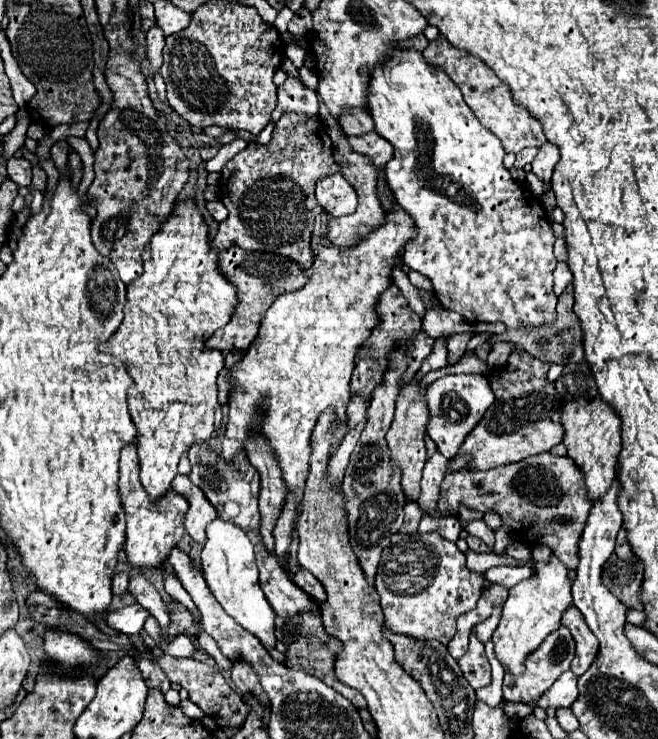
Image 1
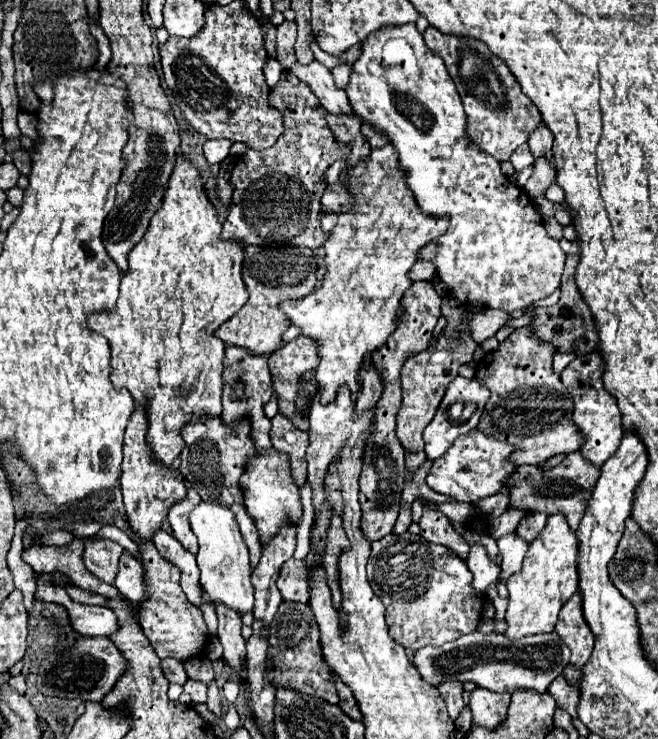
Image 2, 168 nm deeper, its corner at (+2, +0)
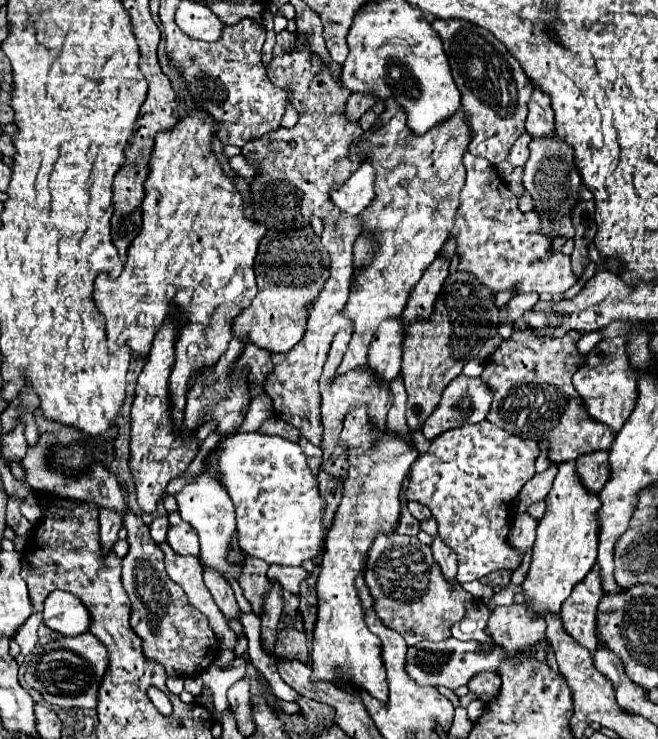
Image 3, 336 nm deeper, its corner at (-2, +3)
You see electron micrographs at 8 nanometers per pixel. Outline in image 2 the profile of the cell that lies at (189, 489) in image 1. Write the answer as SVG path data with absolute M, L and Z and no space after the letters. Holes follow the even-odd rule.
M190 488L188 490L188 496L180 502L176 502L170 512L168 512L168 522L170 522L170 528L174 532L174 538L192 554L196 554L196 548L198 548L198 540L194 536L194 532L190 530L190 524L188 524L188 512L192 512L192 508L200 502L200 496Z

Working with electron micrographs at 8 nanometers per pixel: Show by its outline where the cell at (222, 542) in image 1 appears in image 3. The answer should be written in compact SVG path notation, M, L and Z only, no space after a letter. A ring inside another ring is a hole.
M202 473L194 483L186 485L182 491L176 493L178 501L178 511L186 523L190 523L200 539L200 563L204 567L216 569L224 579L240 579L242 573L242 563L230 563L226 559L228 549L232 549L232 539L236 535L236 513L232 499L228 497L228 491L212 477Z

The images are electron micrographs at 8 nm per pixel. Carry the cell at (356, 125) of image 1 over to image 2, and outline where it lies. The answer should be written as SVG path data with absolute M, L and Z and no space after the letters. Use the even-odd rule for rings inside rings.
M312 62L308 66L302 64L294 64L292 72L296 72L296 76L300 76L300 80L304 80L312 92L318 96L320 104L330 112L330 114L340 114L340 112L352 112L350 104L348 104L348 96L344 96L344 90L336 88L332 72L322 66L320 62Z

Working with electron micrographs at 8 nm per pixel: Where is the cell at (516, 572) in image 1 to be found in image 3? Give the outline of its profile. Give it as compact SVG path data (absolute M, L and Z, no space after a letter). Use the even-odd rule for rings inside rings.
M482 421L442 433L432 441L428 453L412 463L412 479L406 497L408 501L416 499L430 507L434 519L438 521L438 535L458 553L458 583L482 579L484 575L498 569L508 569L512 573L520 566L522 553L507 542L508 529L512 523L512 503L524 483L534 477L534 461L538 455L540 447L536 441L510 435L504 429Z

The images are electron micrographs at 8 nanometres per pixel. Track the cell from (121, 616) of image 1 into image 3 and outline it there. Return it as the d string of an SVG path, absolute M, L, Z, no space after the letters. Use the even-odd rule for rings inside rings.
M52 591L44 601L44 623L62 635L80 635L88 631L92 617L86 605L68 591Z

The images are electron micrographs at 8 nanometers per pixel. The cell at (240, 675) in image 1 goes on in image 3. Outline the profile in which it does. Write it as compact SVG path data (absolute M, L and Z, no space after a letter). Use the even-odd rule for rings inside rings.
M204 567L204 583L206 587L210 589L216 605L220 607L220 611L224 613L226 621L238 621L240 619L240 607L236 603L236 597L234 597L234 591L232 587L228 585L228 581L224 581L214 569L206 569Z

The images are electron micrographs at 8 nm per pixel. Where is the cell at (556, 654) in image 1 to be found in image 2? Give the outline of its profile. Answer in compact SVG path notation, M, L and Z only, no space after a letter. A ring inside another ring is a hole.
M470 632L442 646L424 646L414 652L414 666L422 680L438 686L446 680L472 682L480 688L492 692L514 692L516 688L536 688L536 692L546 692L556 676L562 674L570 662L568 646L554 634L532 634L520 640L508 640L506 636L496 636L494 632Z

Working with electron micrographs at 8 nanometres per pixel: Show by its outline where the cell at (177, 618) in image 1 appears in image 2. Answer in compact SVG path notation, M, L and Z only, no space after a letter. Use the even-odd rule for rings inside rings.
M112 514L112 520L140 548L140 564L142 564L144 576L146 576L146 596L142 598L142 602L138 602L138 620L140 620L142 632L150 640L158 658L176 658L182 662L190 656L204 654L206 646L208 646L208 628L206 628L200 608L190 604L186 594L180 588L180 570L174 564L170 564L168 560L164 560L156 552L156 548L150 540L138 538L132 532L124 514Z

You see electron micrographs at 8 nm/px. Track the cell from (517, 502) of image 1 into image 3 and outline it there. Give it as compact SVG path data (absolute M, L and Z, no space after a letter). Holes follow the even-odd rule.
M596 451L576 459L576 475L590 493L600 493L608 481L608 453Z

